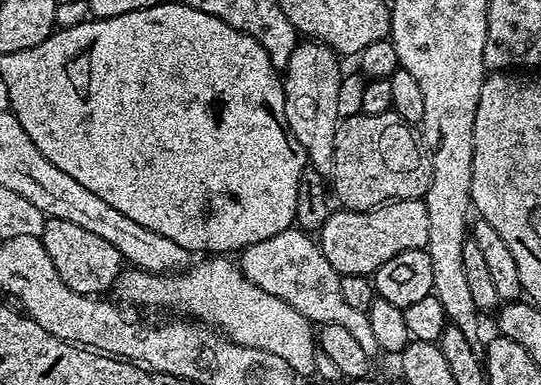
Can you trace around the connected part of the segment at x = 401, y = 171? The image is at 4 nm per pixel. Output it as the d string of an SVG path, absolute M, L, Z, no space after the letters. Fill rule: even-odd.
M393 110L379 115L359 113L339 122L332 195L345 210L371 211L395 199L422 199L431 177L430 157L415 128Z

